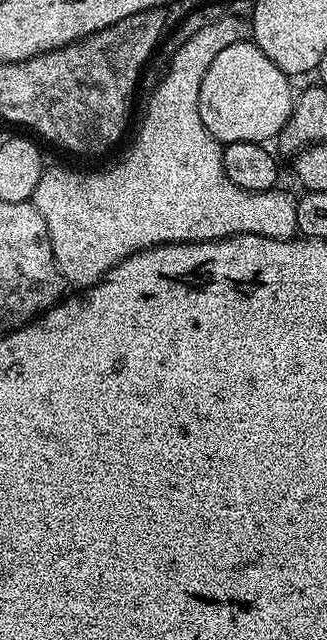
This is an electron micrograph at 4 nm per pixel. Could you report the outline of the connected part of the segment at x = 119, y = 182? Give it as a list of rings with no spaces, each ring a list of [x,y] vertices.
[[[231,16],[221,18],[219,22],[214,22],[211,26],[196,31],[187,42],[183,43],[183,46],[180,46],[178,52],[174,54],[173,59],[168,61],[169,73],[158,82],[157,89],[154,90],[153,97],[149,100],[149,109],[146,110],[145,117],[141,120],[141,129],[137,132],[137,141],[134,142],[129,157],[122,164],[115,165],[110,172],[93,172],[90,176],[80,176],[79,173],[72,172],[69,168],[46,167],[42,171],[39,186],[35,186],[31,203],[39,210],[39,214],[43,214],[43,222],[47,222],[47,230],[51,238],[51,250],[55,254],[55,262],[57,269],[61,272],[61,279],[65,281],[66,285],[73,287],[74,284],[74,289],[77,290],[90,288],[93,284],[98,284],[101,277],[107,275],[116,264],[123,262],[128,256],[133,256],[136,252],[142,252],[148,248],[157,248],[160,244],[198,244],[204,240],[226,240],[229,236],[242,236],[243,234],[288,240],[297,232],[297,200],[294,197],[289,197],[287,193],[281,192],[282,190],[252,192],[235,186],[235,182],[231,182],[231,178],[227,178],[227,174],[223,170],[223,154],[221,153],[223,145],[221,141],[216,140],[209,133],[207,126],[203,126],[203,118],[199,118],[199,106],[197,105],[199,102],[199,86],[203,86],[203,74],[207,74],[207,66],[211,66],[211,62],[215,62],[219,50],[227,50],[227,46],[231,46],[235,42],[249,40],[250,36],[250,21],[243,16]]]

